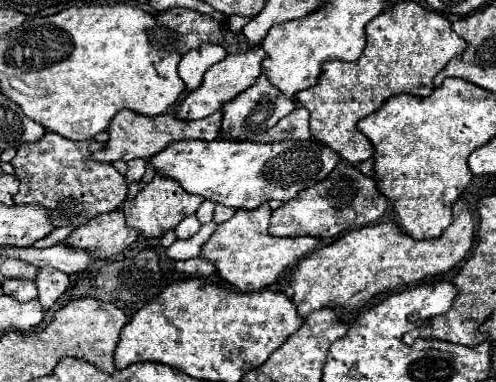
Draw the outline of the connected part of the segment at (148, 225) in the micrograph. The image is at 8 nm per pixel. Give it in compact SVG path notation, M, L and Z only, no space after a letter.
M153 176L153 180L149 184L145 184L145 188L131 200L125 200L123 204L123 212L127 218L127 224L131 228L141 230L141 234L145 238L161 238L167 230L173 230L183 218L195 214L195 210L201 204L201 196L193 196L189 192L185 192L183 188L177 186L177 180L169 180L169 176Z

